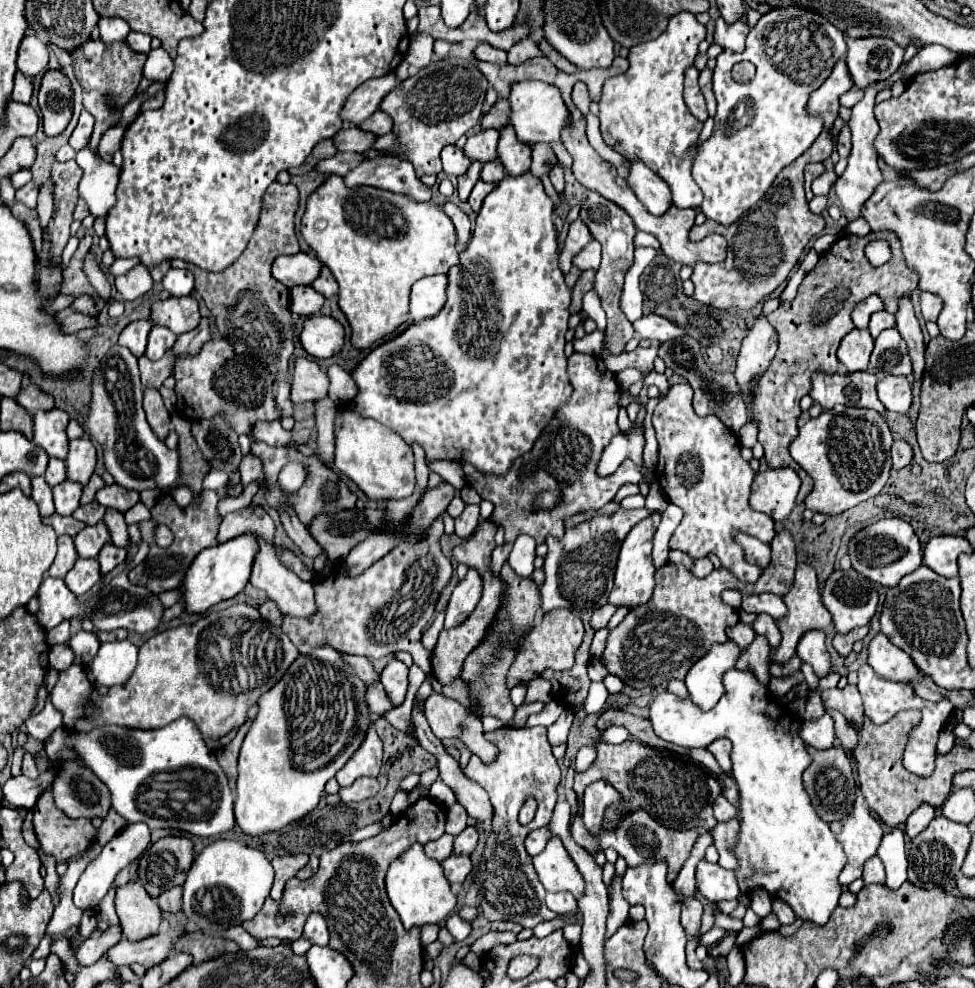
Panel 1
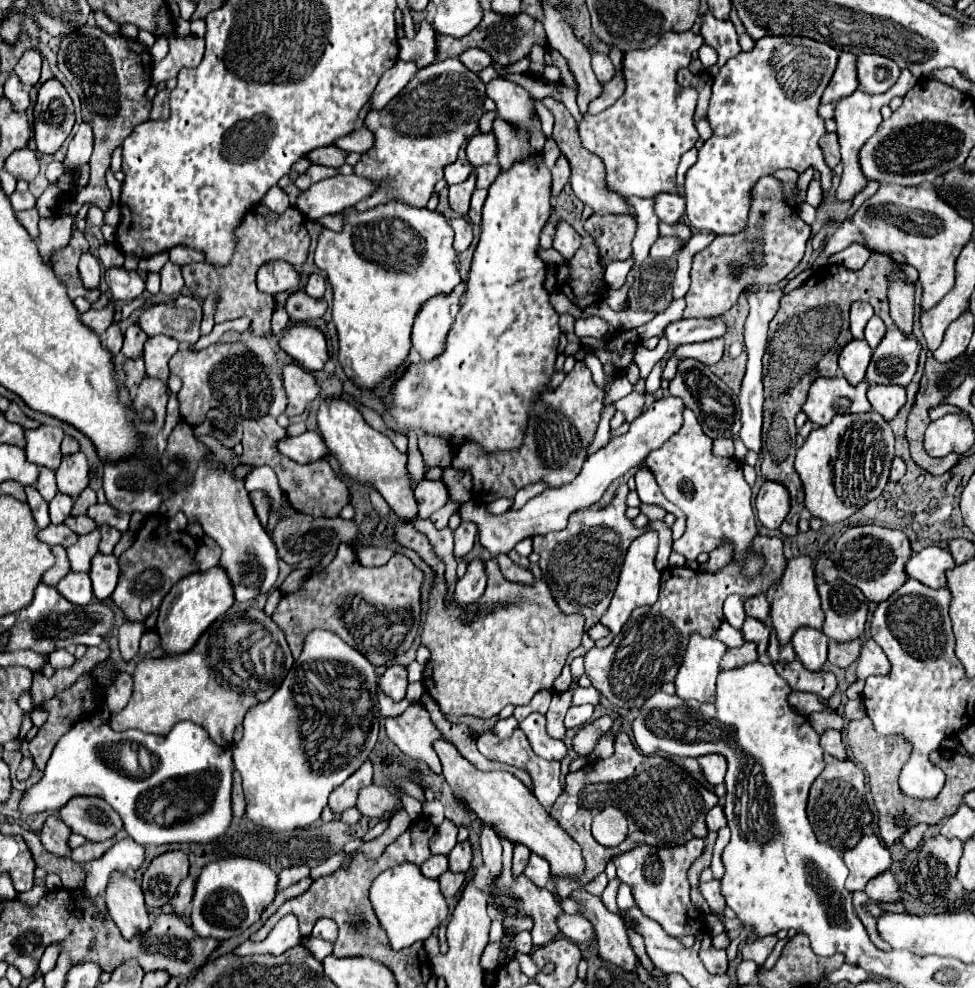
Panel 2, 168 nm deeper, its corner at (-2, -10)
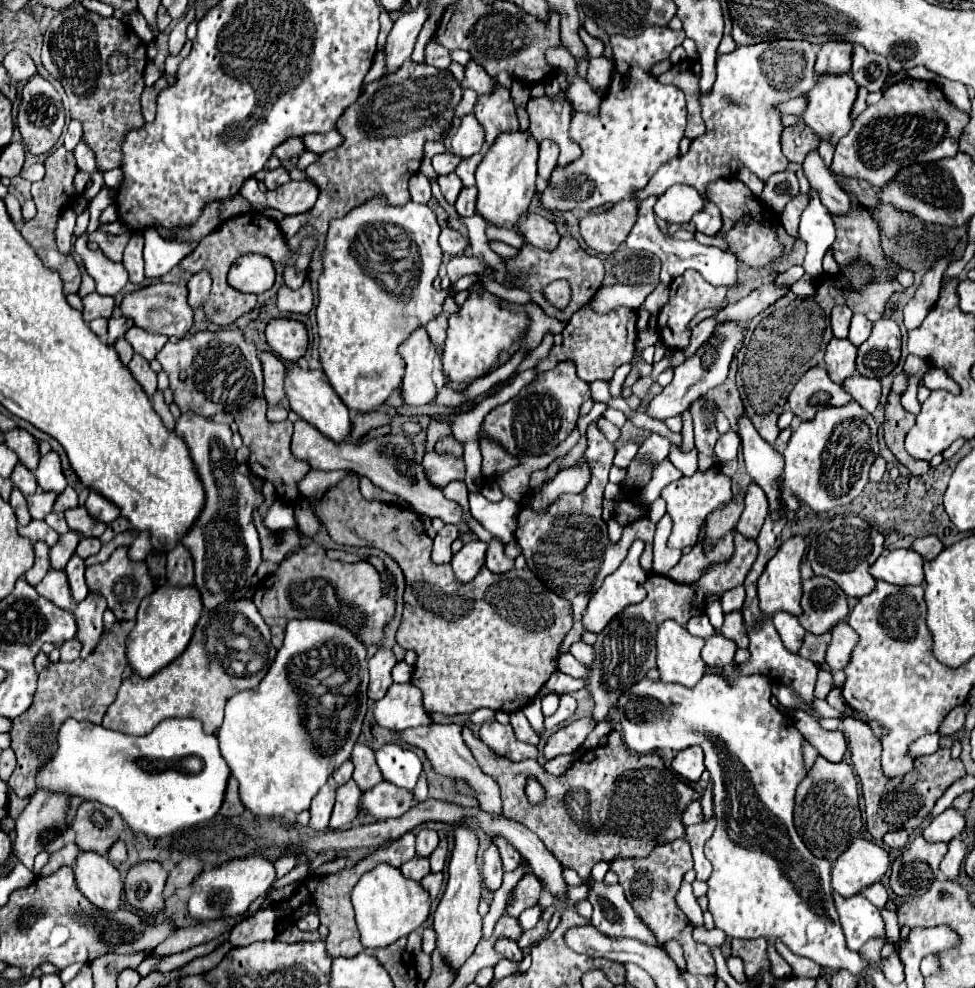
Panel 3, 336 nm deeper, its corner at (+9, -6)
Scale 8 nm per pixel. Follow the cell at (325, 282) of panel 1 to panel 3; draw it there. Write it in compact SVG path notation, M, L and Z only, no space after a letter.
M292 264L284 268L282 276L284 276L284 282L286 282L286 286L290 286L292 290L300 288L300 284L304 282L304 272L302 272L302 270L298 270L298 268L296 268L296 266L292 266Z

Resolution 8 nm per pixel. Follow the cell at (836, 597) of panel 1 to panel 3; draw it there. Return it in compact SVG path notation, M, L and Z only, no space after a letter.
M814 576L810 580L802 580L802 616L798 616L802 628L812 634L830 632L832 624L846 620L848 604L840 586L826 578Z

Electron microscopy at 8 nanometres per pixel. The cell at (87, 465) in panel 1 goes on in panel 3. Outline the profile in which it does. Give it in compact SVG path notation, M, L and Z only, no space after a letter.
M48 452L46 456L42 456L34 474L36 474L38 486L42 490L52 490L52 492L60 494L66 488L66 478L62 474L60 458L56 452Z

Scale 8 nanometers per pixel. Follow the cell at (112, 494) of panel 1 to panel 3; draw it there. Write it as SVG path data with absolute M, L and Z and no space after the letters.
M84 506L70 508L68 512L64 512L64 516L66 516L70 530L74 530L86 538L100 538L106 530L106 524L100 524L98 520L94 522L92 516L88 516L88 512L84 512Z

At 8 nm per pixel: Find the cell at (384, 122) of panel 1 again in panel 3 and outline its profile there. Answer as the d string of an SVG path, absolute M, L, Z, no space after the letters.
M336 130L326 132L326 134L306 134L306 136L302 136L304 148L306 148L308 152L314 152L314 154L328 152L328 150L340 146L342 140L344 140L344 138L342 138Z

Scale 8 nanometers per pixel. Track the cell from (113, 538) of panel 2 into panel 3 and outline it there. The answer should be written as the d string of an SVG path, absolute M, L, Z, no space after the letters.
M92 538L92 540L80 540L80 544L78 544L78 548L76 548L76 554L80 556L80 558L88 558L88 556L94 556L94 554L98 554L98 550L100 550L100 540L98 538Z

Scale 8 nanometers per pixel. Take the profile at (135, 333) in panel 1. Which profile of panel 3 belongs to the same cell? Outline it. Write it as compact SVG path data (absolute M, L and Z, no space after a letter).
M118 316L118 318L110 318L108 320L108 344L114 344L120 336L124 336L124 332L128 328L132 328L134 322L126 316Z

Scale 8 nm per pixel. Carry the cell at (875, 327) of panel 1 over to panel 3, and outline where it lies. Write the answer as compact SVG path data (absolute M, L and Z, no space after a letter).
M854 314L854 316L852 316L852 322L850 322L848 340L850 340L854 346L860 346L860 344L870 336L870 330L872 330L872 322L870 322L864 314Z

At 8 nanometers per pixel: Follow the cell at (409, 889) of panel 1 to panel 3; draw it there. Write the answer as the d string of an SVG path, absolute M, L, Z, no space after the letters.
M378 864L374 870L364 874L352 890L352 906L356 912L356 924L366 948L388 946L412 930L422 926L430 914L430 896L420 888L418 882L408 880L390 864Z

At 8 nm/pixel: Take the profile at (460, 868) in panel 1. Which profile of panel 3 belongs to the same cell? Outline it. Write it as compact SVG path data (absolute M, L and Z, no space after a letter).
M438 872L438 874L428 874L428 876L424 876L424 880L420 880L420 884L422 884L422 888L430 894L430 898L436 898L438 892L440 892L442 880L444 880L444 876L442 876L442 872Z

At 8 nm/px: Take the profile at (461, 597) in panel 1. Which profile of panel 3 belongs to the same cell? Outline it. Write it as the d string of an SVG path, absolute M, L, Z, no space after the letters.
M472 540L472 542L466 542L458 554L454 554L452 568L460 582L470 582L480 572L480 568L484 566L486 548L488 548L486 542Z

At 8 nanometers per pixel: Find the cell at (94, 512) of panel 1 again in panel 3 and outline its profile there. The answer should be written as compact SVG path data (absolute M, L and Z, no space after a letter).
M50 512L50 514L44 518L44 522L46 522L52 530L56 530L58 534L64 534L64 532L70 530L68 524L64 524L64 514L60 514L60 512Z

